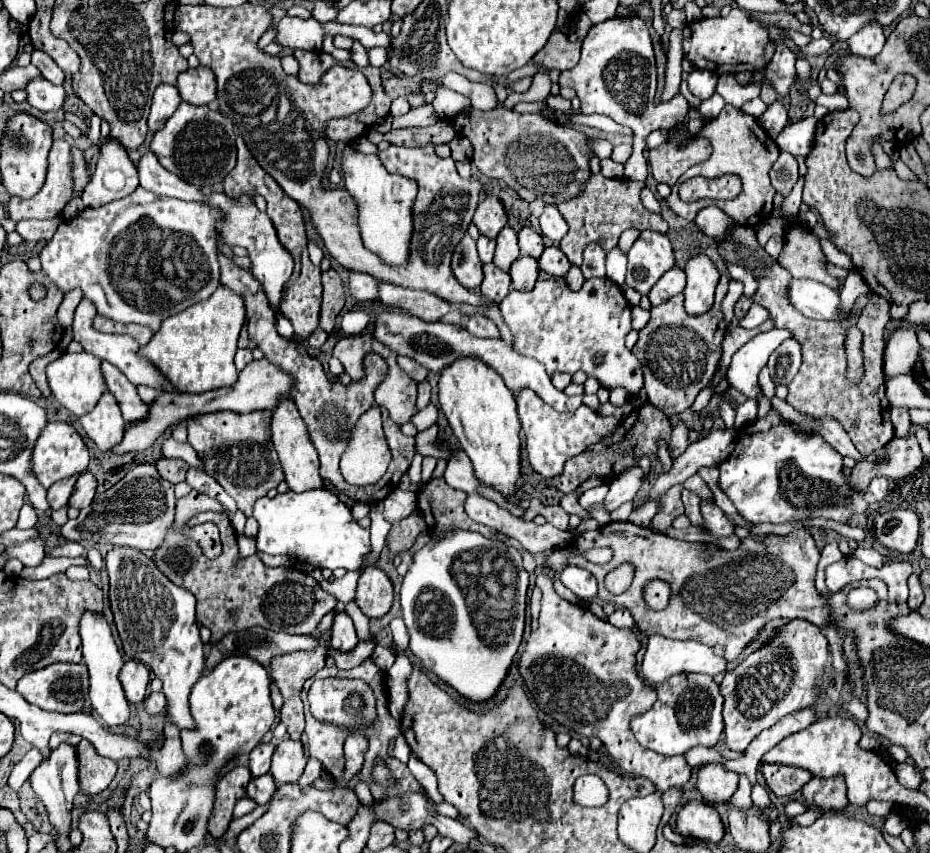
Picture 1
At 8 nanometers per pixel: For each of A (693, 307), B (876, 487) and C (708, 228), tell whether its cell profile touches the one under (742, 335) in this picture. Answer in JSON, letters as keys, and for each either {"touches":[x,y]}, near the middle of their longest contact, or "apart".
{"A":"apart","B":"apart","C":"apart"}

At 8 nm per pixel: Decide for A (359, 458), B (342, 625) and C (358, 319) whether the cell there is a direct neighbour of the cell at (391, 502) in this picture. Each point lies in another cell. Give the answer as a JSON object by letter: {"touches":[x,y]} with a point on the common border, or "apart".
{"A":"apart","B":"apart","C":"apart"}

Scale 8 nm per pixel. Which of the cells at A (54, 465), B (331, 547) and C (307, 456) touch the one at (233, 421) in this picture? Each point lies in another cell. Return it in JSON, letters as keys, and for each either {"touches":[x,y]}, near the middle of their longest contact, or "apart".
{"A":"apart","B":{"touches":[254,503]},"C":{"touches":[274,447]}}

